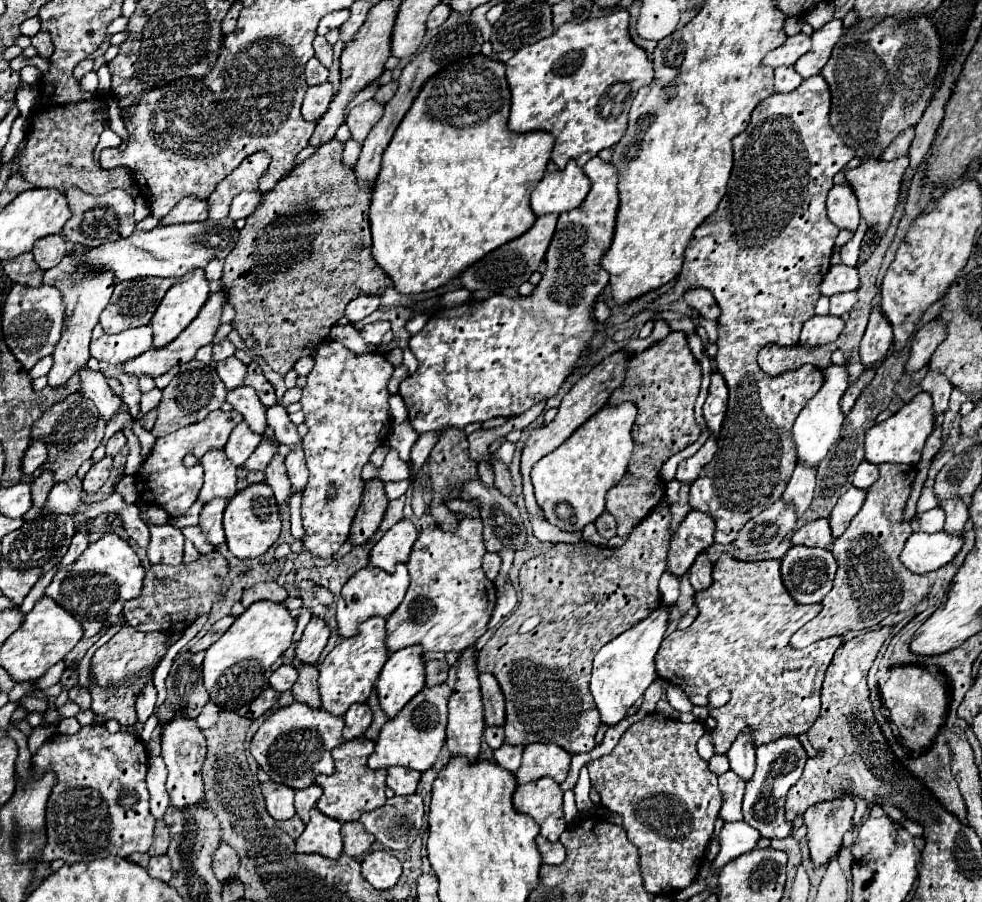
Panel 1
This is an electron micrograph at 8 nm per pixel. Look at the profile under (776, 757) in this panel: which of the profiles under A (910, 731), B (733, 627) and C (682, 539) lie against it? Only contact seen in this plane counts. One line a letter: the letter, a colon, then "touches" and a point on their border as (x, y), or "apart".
A: apart
B: touches (777, 738)
C: apart

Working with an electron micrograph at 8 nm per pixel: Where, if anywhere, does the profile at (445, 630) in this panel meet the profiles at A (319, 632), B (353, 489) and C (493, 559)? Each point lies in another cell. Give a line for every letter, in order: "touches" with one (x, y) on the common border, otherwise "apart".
A: apart
B: apart
C: touches (483, 570)

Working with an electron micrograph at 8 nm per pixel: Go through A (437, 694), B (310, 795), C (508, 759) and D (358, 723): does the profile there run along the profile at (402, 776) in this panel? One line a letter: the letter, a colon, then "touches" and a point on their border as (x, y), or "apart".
A: touches (404, 766)
B: apart
C: apart
D: apart

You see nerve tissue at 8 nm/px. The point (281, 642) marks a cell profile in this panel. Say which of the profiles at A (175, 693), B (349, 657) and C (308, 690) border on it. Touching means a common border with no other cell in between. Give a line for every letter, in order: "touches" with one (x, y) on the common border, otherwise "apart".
A: touches (202, 678)
B: apart
C: apart

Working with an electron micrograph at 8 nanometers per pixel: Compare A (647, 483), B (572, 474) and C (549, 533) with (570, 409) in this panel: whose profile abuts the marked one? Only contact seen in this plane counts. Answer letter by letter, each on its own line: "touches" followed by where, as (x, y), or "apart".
A: touches (622, 381)
B: touches (549, 454)
C: touches (535, 515)

